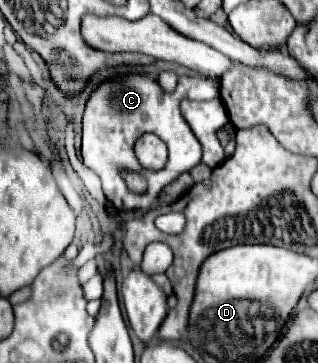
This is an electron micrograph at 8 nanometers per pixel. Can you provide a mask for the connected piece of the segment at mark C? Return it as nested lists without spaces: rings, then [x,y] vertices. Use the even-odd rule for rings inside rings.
[[[127,74],[127,76],[101,84],[91,94],[85,114],[83,114],[83,148],[81,148],[83,164],[101,178],[103,192],[117,210],[151,207],[157,194],[167,184],[171,184],[179,174],[189,172],[193,166],[197,166],[201,162],[201,144],[195,138],[195,134],[191,132],[189,124],[183,120],[181,112],[177,110],[179,100],[187,98],[185,94],[203,94],[205,100],[211,100],[211,98],[219,96],[219,82],[209,80],[209,78],[181,76],[175,92],[165,94],[151,76]],[[145,132],[157,134],[169,148],[167,166],[159,172],[143,170],[135,158],[135,152],[133,152],[135,140]],[[123,172],[137,172],[145,180],[153,180],[153,186],[143,194],[135,194],[127,188],[127,184],[123,180]]]

